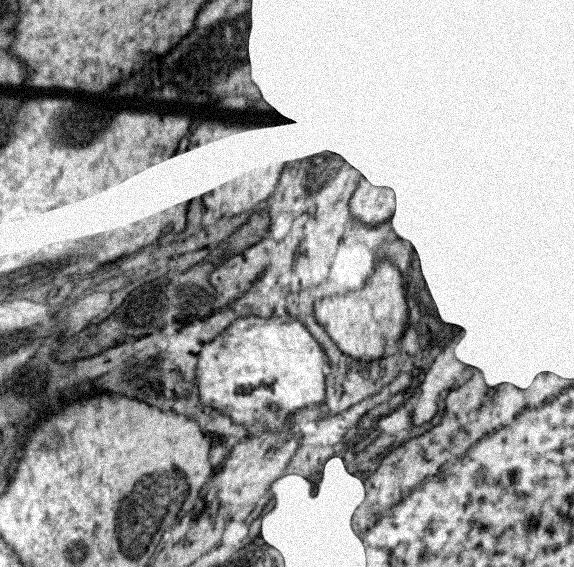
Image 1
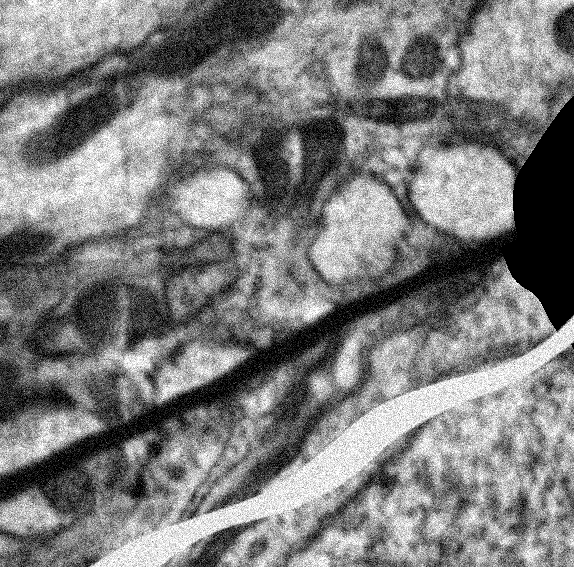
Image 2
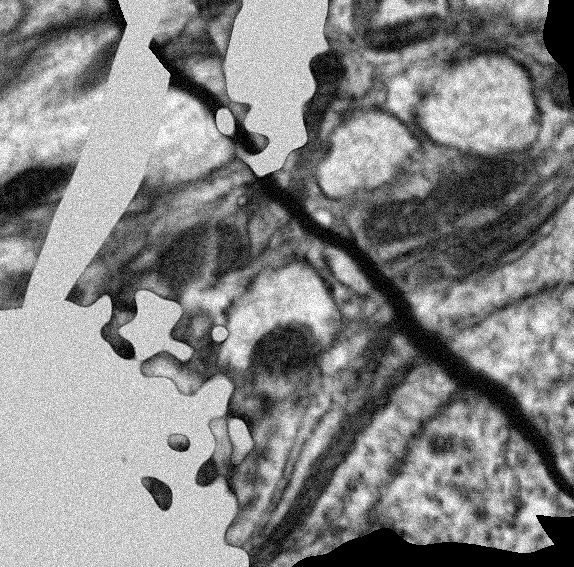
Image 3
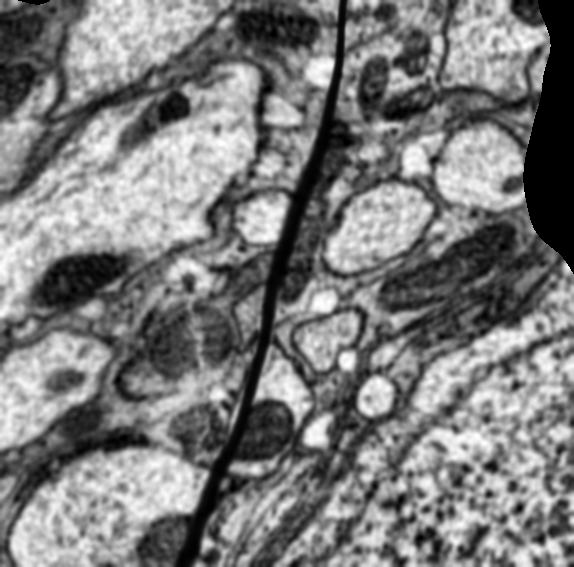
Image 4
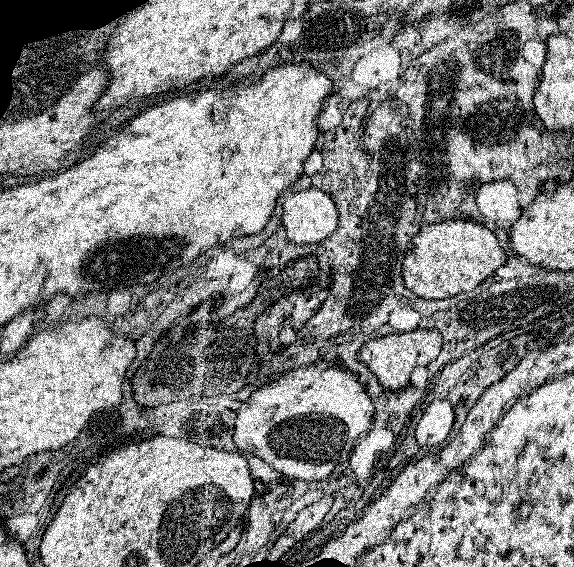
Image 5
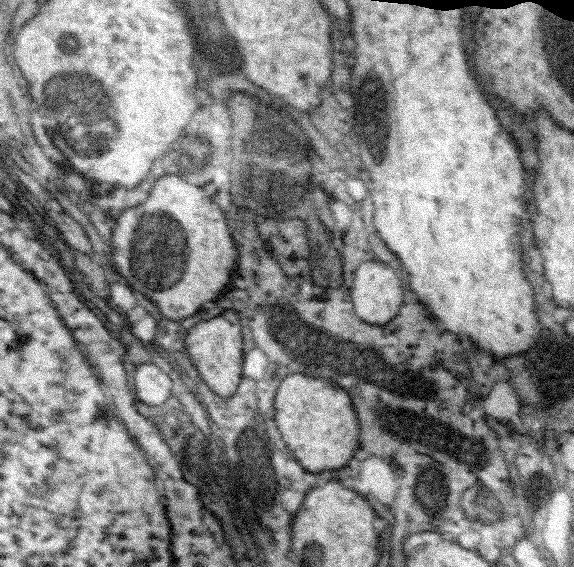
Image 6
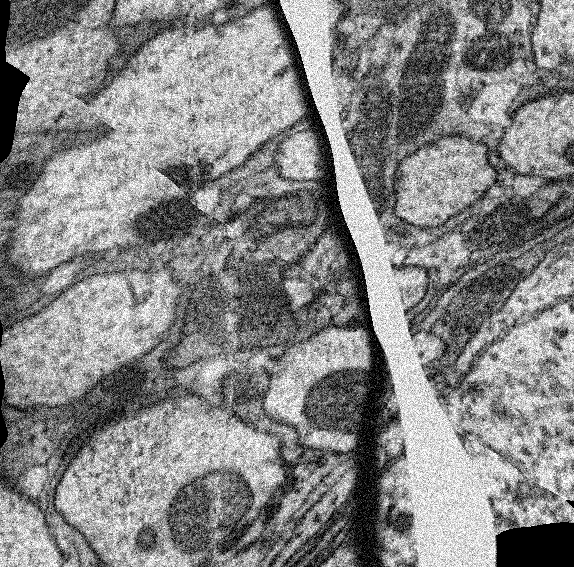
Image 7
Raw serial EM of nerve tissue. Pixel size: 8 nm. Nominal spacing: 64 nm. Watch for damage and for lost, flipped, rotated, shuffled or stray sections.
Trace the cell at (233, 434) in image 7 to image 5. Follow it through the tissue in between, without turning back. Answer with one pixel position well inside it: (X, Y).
(141, 518)

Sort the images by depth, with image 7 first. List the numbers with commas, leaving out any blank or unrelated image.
7, 6, 5, 4, 3, 2, 1

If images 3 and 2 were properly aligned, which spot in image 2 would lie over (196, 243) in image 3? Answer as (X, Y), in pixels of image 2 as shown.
(106, 301)

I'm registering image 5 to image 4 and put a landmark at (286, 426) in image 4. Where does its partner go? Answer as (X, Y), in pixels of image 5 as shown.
(335, 437)

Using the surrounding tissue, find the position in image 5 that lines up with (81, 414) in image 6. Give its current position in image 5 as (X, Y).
(471, 498)

